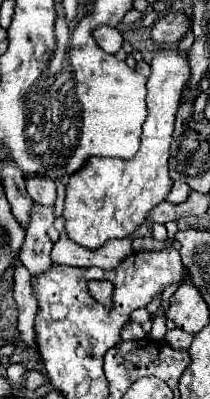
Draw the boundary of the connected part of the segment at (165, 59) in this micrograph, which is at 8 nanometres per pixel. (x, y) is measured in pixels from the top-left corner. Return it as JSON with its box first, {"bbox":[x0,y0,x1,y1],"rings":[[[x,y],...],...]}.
{"bbox":[62,50,190,250],"rings":[[[162,50],[154,56],[148,76],[148,116],[144,122],[140,150],[132,160],[90,158],[82,170],[66,180],[66,202],[62,218],[64,232],[72,242],[88,250],[96,250],[106,240],[128,238],[146,222],[150,210],[166,200],[174,184],[168,174],[174,116],[182,98],[182,86],[186,84],[186,78],[190,78],[190,68],[186,62],[188,56],[180,50]]]}

